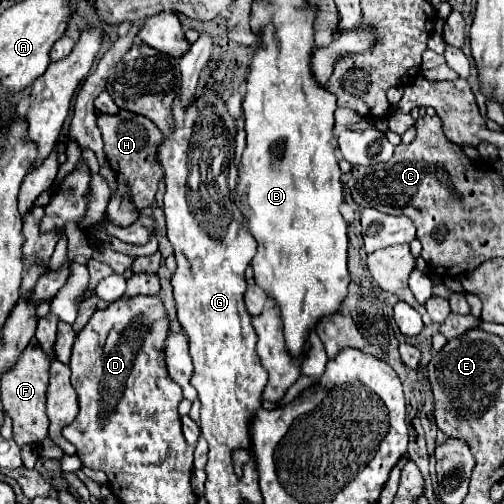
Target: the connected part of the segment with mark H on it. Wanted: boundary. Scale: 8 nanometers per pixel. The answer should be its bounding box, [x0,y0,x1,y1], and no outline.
[98,111,164,209]

